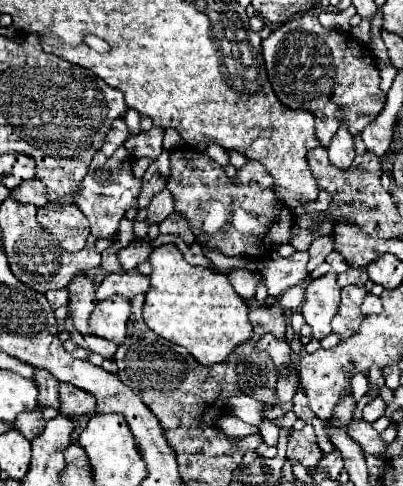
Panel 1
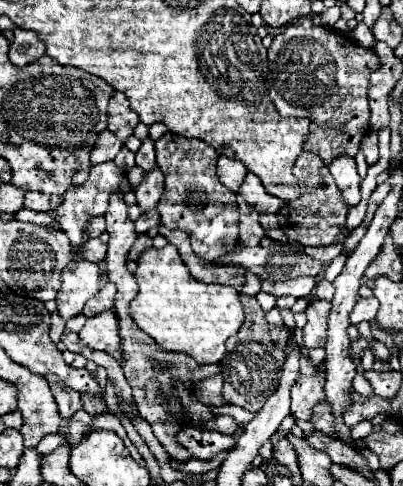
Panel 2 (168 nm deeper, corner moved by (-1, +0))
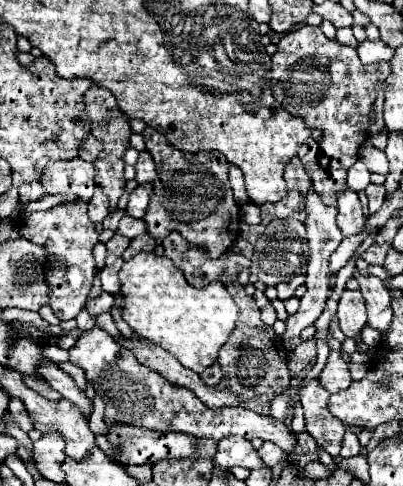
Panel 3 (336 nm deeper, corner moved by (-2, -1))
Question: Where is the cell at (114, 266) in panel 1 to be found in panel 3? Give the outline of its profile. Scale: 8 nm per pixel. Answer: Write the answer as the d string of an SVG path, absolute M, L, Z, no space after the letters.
M93 85L85 95L83 95L83 103L85 103L85 113L81 115L79 121L89 121L91 123L91 135L95 139L99 139L103 143L103 151L99 153L99 157L93 161L93 167L95 167L95 185L101 187L109 201L111 201L111 211L117 209L117 201L119 197L123 195L125 191L125 179L123 179L123 169L125 169L125 163L123 163L123 155L125 151L129 149L129 137L131 137L131 129L129 129L129 123L127 123L127 117L123 117L123 111L117 107L115 103L115 97L105 91L103 87L97 87Z

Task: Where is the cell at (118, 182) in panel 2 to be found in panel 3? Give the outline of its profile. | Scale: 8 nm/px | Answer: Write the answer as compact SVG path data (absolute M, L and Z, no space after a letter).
M95 189L93 199L89 201L89 219L91 221L103 221L109 215L109 199L105 197L103 189Z

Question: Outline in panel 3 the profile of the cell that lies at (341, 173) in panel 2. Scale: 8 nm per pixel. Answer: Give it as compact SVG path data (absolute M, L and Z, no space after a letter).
M345 189L343 193L339 193L339 201L337 201L337 227L341 229L341 233L345 237L355 235L355 233L363 233L365 225L367 225L367 217L363 215L363 207L359 203L357 193Z

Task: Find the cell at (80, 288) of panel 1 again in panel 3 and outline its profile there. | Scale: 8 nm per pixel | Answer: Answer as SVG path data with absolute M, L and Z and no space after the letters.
M67 201L61 205L55 205L47 211L35 211L35 213L21 213L15 221L19 227L19 235L25 237L31 243L41 243L45 247L47 259L43 265L47 265L43 277L49 285L49 307L59 319L75 319L77 313L85 307L91 281L97 273L95 261L93 261L93 247L99 241L99 233L93 229L93 223L87 217L87 203L85 201Z

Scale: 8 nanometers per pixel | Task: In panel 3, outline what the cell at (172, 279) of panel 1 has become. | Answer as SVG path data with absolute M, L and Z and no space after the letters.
M137 253L125 261L119 279L125 297L123 319L135 333L161 345L195 373L203 373L203 369L217 361L217 353L231 335L231 329L235 329L237 319L235 301L221 281L195 289L167 257L157 257L155 253Z

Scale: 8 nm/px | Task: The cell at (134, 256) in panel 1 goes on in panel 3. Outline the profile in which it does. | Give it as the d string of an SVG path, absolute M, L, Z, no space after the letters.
M143 233L143 235L135 237L135 239L131 239L131 243L129 243L129 247L127 247L125 253L131 253L131 257L133 257L139 251L149 251L151 253L153 249L155 249L155 239L147 237L147 233Z

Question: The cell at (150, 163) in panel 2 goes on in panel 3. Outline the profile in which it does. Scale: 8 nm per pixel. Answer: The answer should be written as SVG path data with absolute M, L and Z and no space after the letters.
M143 151L143 153L139 155L139 161L137 161L135 169L137 169L137 177L135 177L135 181L137 181L139 185L143 185L143 183L151 183L151 181L155 179L155 175L157 175L157 171L155 171L155 163L151 161L151 155L149 155L147 151Z

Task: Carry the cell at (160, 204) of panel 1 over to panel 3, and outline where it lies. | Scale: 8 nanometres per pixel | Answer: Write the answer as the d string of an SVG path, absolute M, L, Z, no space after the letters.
M125 215L125 217L119 221L117 233L121 233L121 235L133 239L133 237L145 233L145 223L143 223L141 219L133 219L133 217L127 217L127 215Z

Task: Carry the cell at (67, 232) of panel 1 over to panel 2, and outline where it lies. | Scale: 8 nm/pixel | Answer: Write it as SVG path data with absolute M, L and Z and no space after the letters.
M28 192L26 194L26 208L34 212L48 212L50 210L50 196L40 192Z

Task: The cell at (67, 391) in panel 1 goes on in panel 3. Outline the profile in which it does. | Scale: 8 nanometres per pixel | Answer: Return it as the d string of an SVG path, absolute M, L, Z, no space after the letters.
M23 375L23 383L29 387L29 389L33 389L35 393L39 393L39 395L43 395L43 397L47 397L47 399L63 399L63 397L59 397L59 393L55 393L55 389L51 389L41 377L25 377Z

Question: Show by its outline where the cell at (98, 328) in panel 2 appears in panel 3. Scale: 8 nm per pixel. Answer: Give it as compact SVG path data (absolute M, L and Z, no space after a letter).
M99 327L85 331L77 339L77 343L69 351L69 361L85 371L87 383L93 385L93 391L105 401L103 421L109 429L115 429L119 425L135 425L163 433L175 431L189 433L193 437L213 437L215 441L221 441L231 435L241 435L245 439L259 437L263 441L279 445L285 453L295 451L295 433L289 431L285 423L273 417L259 417L257 413L247 409L205 407L193 391L179 385L171 385L159 373L139 365L129 349L117 345L113 337Z

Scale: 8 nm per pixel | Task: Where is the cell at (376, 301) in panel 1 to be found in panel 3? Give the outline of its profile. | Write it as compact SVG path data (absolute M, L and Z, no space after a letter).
M343 291L339 299L339 311L337 311L341 331L349 339L359 339L361 329L367 325L367 311L365 311L365 301L359 295L359 291Z

